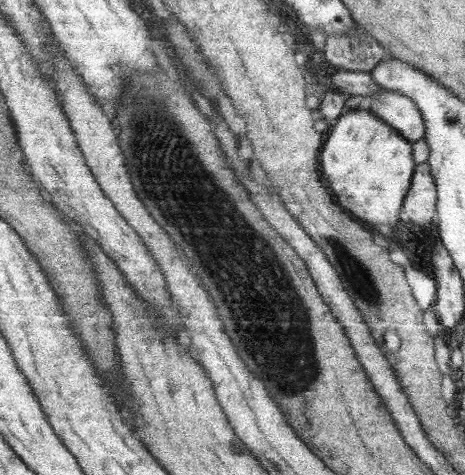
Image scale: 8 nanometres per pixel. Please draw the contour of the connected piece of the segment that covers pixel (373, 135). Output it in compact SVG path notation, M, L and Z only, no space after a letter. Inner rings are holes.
M367 107L345 112L328 133L329 144L327 148L323 147L320 161L323 172L329 176L328 184L335 190L335 196L339 198L339 202L347 207L351 214L355 214L360 221L371 225L372 228L377 228L379 224L389 224L397 228L397 223L400 222L399 214L404 210L405 196L410 192L418 165L414 159L413 143Z

